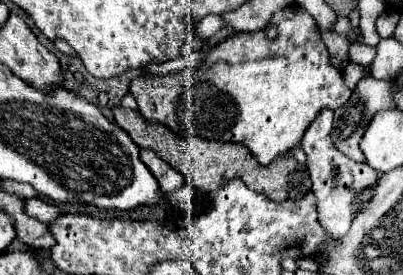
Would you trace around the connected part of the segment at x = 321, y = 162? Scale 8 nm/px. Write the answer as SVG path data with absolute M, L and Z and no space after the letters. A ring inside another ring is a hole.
M321 110L321 114L307 128L299 146L307 154L307 168L313 182L313 194L317 198L319 224L337 240L343 238L351 228L351 218L353 218L351 202L361 190L373 186L379 174L369 164L353 162L341 150L335 148L335 144L331 142L331 124L333 124L333 110Z

